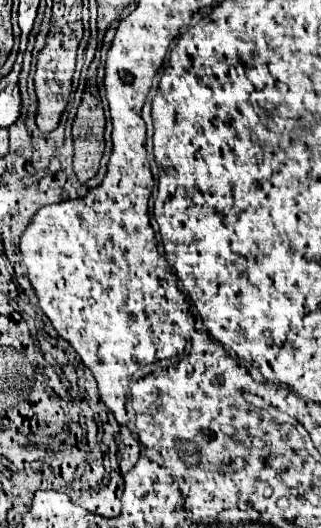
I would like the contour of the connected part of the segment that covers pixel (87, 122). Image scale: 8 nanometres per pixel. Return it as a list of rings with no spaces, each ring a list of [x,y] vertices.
[[[96,97],[82,99],[72,125],[74,147],[76,147],[74,169],[82,183],[90,181],[98,173],[100,159],[106,149],[104,127],[106,127],[106,117],[100,99]]]

